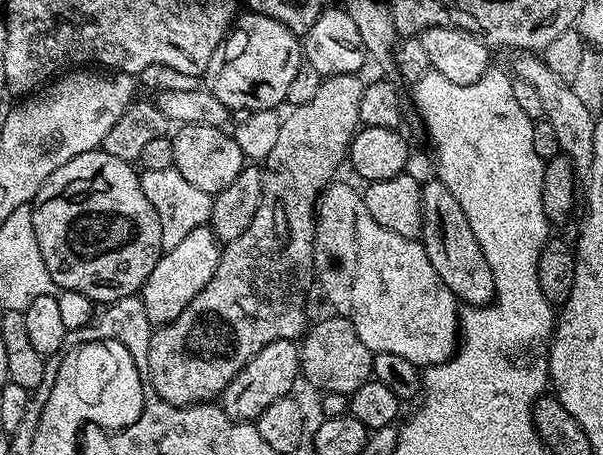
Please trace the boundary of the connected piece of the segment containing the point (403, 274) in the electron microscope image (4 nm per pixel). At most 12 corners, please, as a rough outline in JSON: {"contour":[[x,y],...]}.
{"contour":[[334,180],[314,276],[374,354],[460,345],[460,303],[417,238]]}

